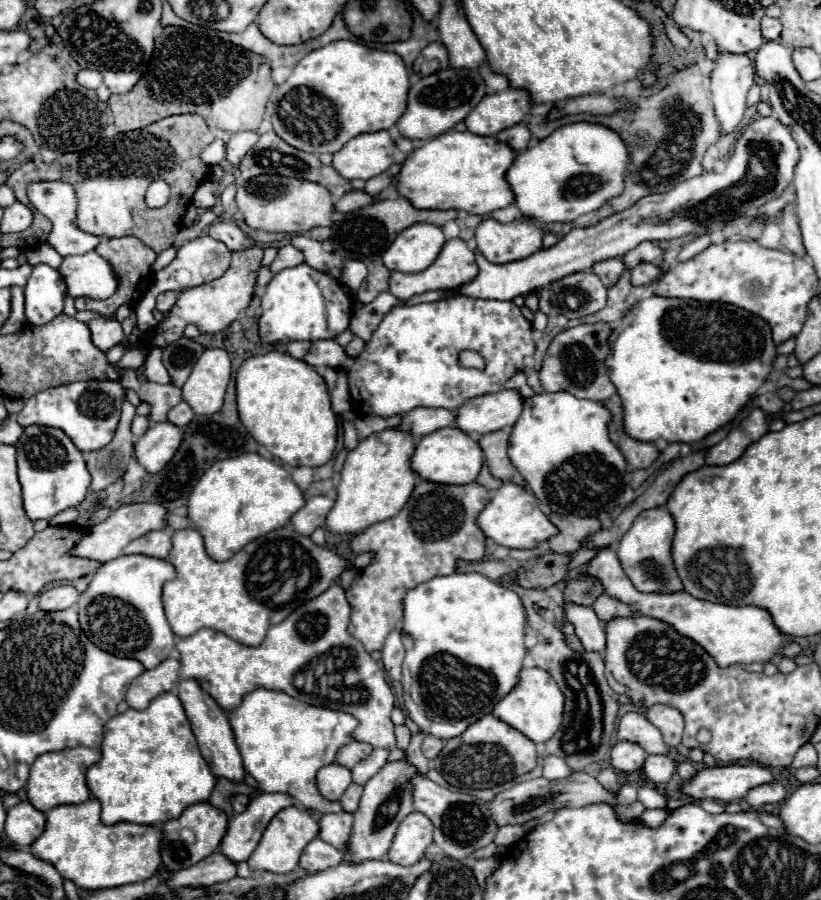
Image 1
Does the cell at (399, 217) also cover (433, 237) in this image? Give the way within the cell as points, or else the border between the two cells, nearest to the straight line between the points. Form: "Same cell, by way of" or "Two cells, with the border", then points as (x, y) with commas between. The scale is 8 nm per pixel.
Two cells, with the border (381, 260), (381, 256), (392, 245), (394, 239), (404, 229), (411, 227), (414, 223), (431, 223), (442, 228)

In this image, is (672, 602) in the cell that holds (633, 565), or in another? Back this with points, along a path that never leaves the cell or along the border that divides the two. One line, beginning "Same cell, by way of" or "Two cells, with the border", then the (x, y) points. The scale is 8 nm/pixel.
Two cells, with the border (615, 549), (624, 573), (626, 573), (628, 579), (630, 579), (638, 591), (642, 593), (679, 593), (684, 591)

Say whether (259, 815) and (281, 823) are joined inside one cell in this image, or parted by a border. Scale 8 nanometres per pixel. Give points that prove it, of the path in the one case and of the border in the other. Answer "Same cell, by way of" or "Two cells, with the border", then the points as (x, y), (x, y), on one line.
Two cells, with the border (247, 861), (256, 850), (258, 843), (260, 843), (260, 839), (272, 817), (282, 809), (295, 804)

